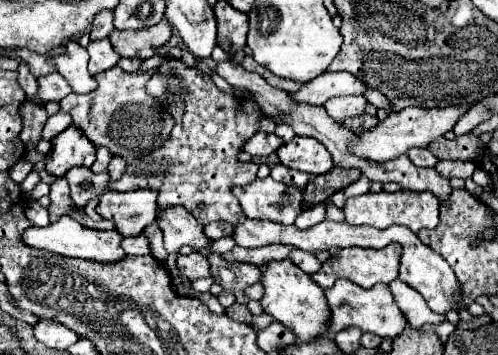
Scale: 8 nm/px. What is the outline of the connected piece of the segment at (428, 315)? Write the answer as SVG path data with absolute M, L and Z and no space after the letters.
M400 278L392 280L390 292L392 292L396 304L402 308L406 320L412 324L412 328L422 328L424 324L440 324L444 320L444 316L432 312L424 304L424 298L416 290L412 290L404 282L400 282Z

